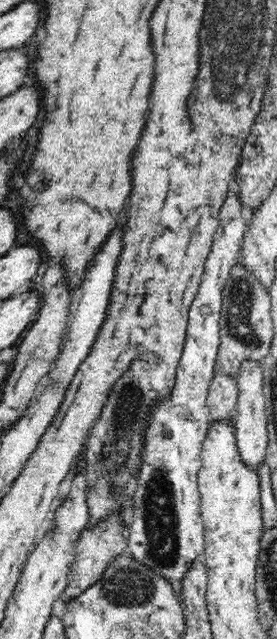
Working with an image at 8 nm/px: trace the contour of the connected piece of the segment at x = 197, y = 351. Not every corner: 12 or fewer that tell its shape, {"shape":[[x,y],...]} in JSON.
{"shape":[[234,187],[169,401],[151,413],[131,558],[180,589],[204,556],[198,473],[219,319],[247,220]]}

